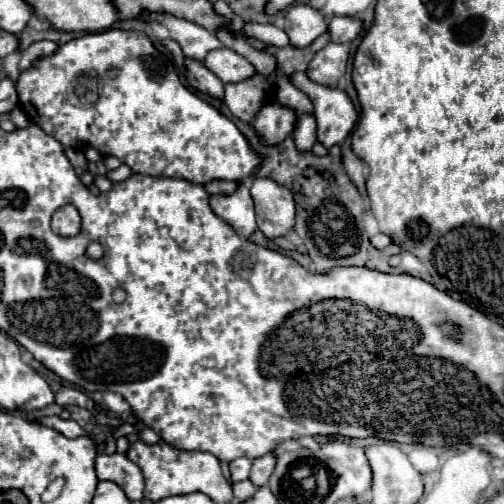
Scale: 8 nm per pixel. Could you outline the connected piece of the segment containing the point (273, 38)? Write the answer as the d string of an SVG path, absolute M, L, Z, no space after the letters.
M245 23L241 33L235 33L237 37L255 37L266 45L285 47L290 44L287 33L275 25L261 25L261 23Z

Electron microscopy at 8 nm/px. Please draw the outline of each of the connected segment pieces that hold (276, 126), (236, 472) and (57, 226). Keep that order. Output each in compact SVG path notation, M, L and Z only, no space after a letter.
M269 99L253 121L263 145L279 145L295 129L295 113Z
M239 457L235 461L229 463L231 467L231 481L237 483L237 481L245 481L249 479L249 469L251 469L251 461L247 457Z
M63 205L61 209L57 209L53 213L51 219L51 227L55 233L63 235L63 237L73 237L75 233L79 233L81 229L81 217L79 211L73 205Z

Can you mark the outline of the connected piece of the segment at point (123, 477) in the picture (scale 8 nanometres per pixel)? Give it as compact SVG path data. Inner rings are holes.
M119 453L97 455L95 471L97 471L99 481L113 481L125 491L125 495L131 501L143 499L143 473L125 455L119 455Z

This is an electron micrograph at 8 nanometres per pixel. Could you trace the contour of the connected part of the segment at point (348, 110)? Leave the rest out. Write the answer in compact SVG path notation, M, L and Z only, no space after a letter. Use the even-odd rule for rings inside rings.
M293 73L291 83L309 95L315 105L315 121L317 121L317 141L327 149L339 145L357 121L357 111L341 89L331 89L313 83L305 73Z

